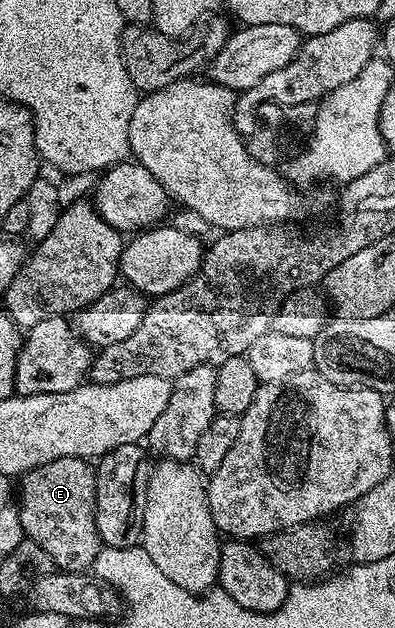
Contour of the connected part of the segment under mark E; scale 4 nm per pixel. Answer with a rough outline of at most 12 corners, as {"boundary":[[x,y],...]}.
{"boundary":[[52,459],[21,474],[23,534],[64,573],[86,573],[96,469]]}

